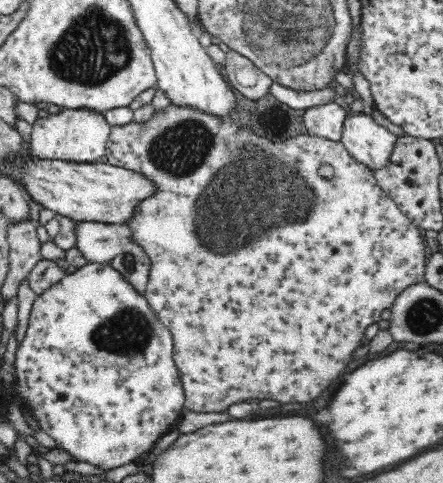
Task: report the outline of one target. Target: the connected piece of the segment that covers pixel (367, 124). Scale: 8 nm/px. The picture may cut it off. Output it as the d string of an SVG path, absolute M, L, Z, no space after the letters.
M348 111L340 141L352 158L374 171L386 166L398 138L398 135L390 133L386 128L376 124L370 115L366 115L364 112Z

